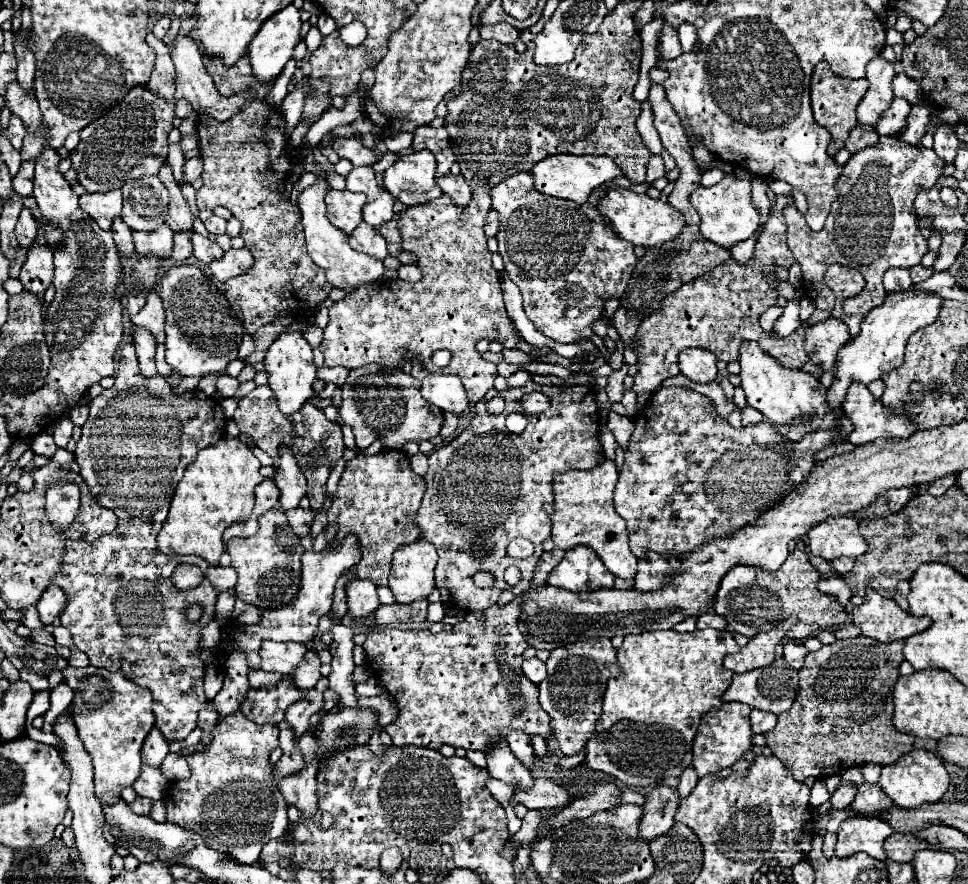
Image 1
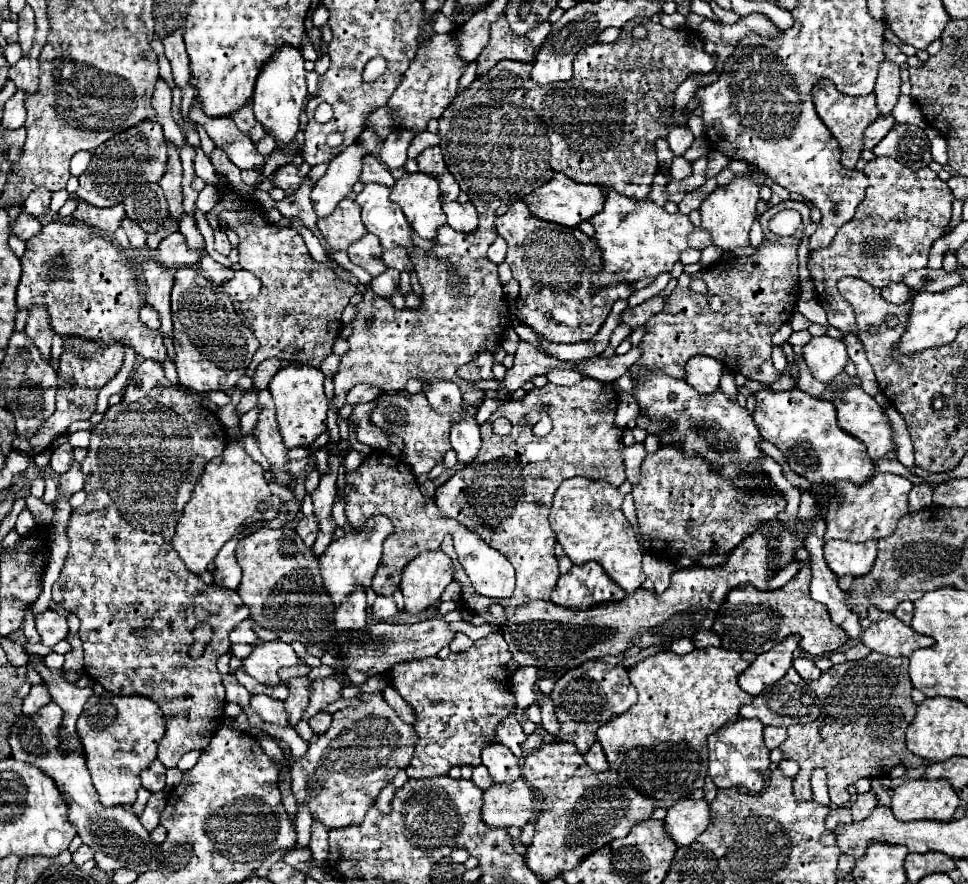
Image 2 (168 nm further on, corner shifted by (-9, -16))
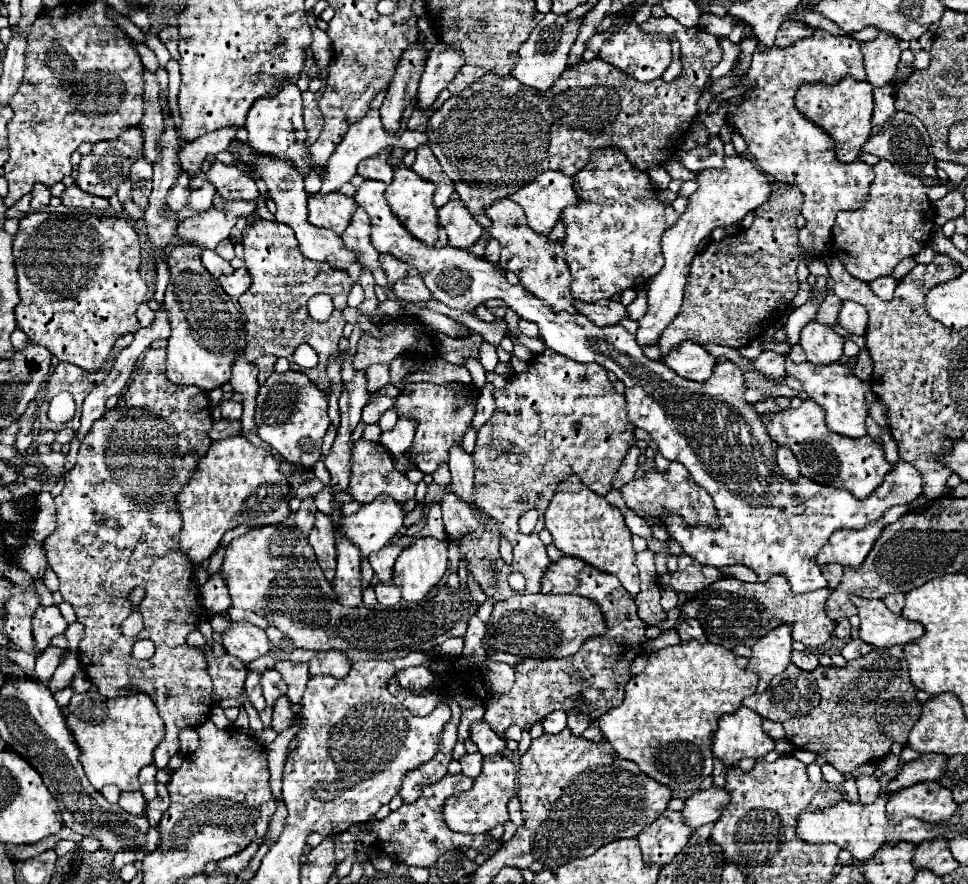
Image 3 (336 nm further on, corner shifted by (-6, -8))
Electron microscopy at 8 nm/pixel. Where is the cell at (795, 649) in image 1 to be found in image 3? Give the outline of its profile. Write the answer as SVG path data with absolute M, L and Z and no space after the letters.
M792 652L792 662L800 668L800 670L806 670L806 672L812 672L816 666L818 666L818 660L812 652Z

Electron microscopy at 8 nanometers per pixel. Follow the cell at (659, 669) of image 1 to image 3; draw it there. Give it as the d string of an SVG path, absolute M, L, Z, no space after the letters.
M696 640L652 652L646 670L628 682L624 702L608 710L598 720L598 726L620 758L636 762L640 770L646 772L650 778L672 788L674 798L686 800L688 796L698 792L700 782L712 774L714 756L710 746L712 734L718 728L718 720L724 714L732 714L746 696L752 696L756 692L758 676L748 674L746 664L746 658L736 656L724 646L714 646L710 642L700 644Z

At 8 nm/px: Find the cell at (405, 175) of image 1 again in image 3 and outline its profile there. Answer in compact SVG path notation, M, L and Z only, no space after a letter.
M406 166L394 168L394 180L384 194L392 214L396 214L396 218L404 224L404 228L408 228L408 232L416 236L416 240L424 242L426 246L434 246L438 234L438 210L432 204L432 194L434 194L434 184L422 180L420 176L416 176L416 172L412 172Z

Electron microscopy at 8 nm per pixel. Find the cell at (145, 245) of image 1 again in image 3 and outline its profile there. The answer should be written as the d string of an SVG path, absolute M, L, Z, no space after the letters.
M228 200L222 210L208 208L198 216L192 216L178 224L178 236L182 242L198 244L202 248L214 250L216 244L230 236L240 216L254 216L256 200Z

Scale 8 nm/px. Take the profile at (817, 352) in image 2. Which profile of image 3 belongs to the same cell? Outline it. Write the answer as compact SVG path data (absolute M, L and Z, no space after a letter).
M810 322L800 332L800 346L812 364L832 364L842 356L844 340L830 326Z

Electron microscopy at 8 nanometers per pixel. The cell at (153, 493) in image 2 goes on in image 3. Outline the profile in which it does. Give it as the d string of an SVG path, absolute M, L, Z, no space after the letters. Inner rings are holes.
M152 348L146 350L136 378L122 394L122 402L124 404L118 404L96 420L82 440L78 462L74 470L64 476L64 492L54 498L58 526L54 534L46 538L44 548L52 570L60 578L62 598L74 606L78 622L84 624L84 638L78 650L84 672L92 684L98 686L98 692L108 698L138 692L152 698L166 724L166 736L154 752L154 764L156 768L166 768L168 760L180 750L178 732L186 726L200 726L210 718L212 710L212 680L206 670L206 658L198 648L192 650L186 644L186 636L198 628L204 610L194 584L194 564L178 546L182 516L176 508L176 494L188 484L198 460L210 448L212 440L208 432L212 428L212 408L204 390L172 384L166 378L166 352ZM112 452L152 452L152 456L112 456ZM136 586L144 586L146 592L146 598L142 598L138 606L144 618L144 630L136 638L128 638L120 632L120 624L132 612L128 596ZM140 638L148 638L156 644L156 652L150 660L136 660L132 656L132 646Z

